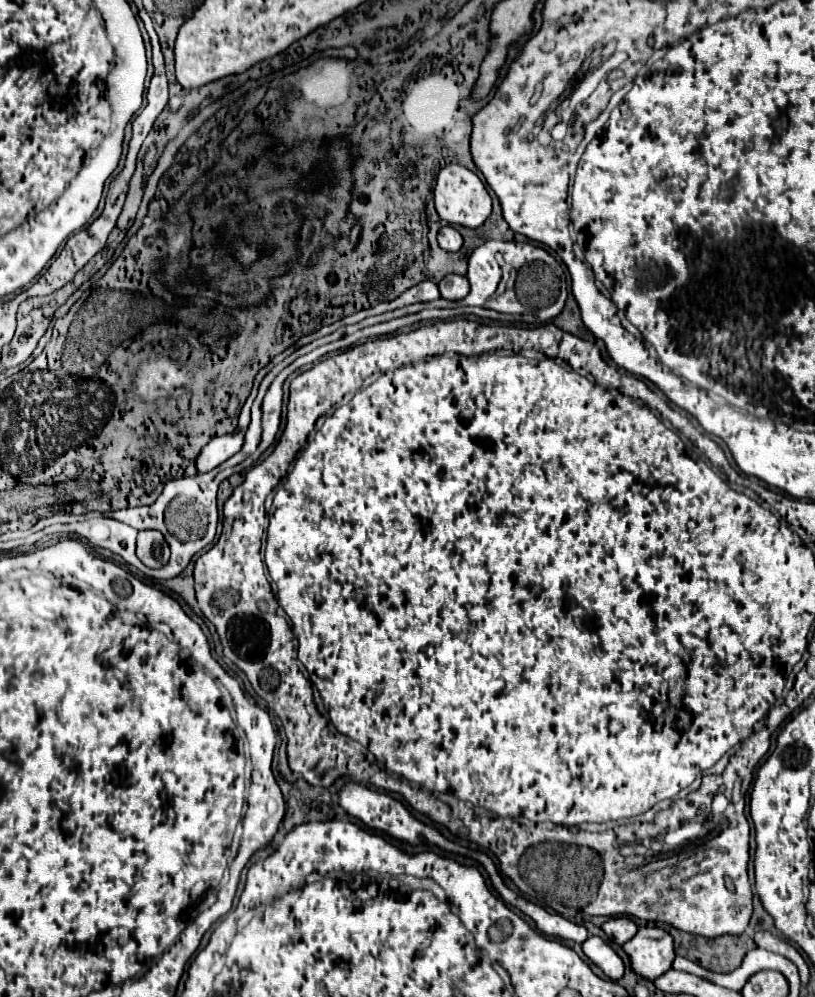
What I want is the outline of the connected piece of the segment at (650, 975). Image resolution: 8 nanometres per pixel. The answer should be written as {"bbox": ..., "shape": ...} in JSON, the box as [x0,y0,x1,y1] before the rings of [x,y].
{"bbox":[623,927,675,981],"shape":[[[641,927],[623,949],[631,957],[631,969],[651,981],[667,973],[675,959],[673,937],[659,927]]]}

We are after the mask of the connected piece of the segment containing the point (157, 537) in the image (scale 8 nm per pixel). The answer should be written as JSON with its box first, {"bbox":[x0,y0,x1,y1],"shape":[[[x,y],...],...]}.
{"bbox":[137,531,169,569],"shape":[[[139,531],[137,557],[151,569],[159,569],[169,561],[169,545],[159,531]]]}

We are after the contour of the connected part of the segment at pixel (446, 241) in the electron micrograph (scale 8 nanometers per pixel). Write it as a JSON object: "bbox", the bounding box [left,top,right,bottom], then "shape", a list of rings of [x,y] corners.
{"bbox":[437,225,463,251],"shape":[[[447,225],[447,227],[443,227],[443,229],[439,231],[437,241],[439,241],[439,245],[441,245],[445,251],[459,251],[461,245],[463,245],[461,233],[459,233],[457,229],[453,229],[451,225]]]}

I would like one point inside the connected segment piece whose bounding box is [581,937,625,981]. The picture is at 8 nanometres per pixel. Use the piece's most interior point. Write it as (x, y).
(595, 948)

